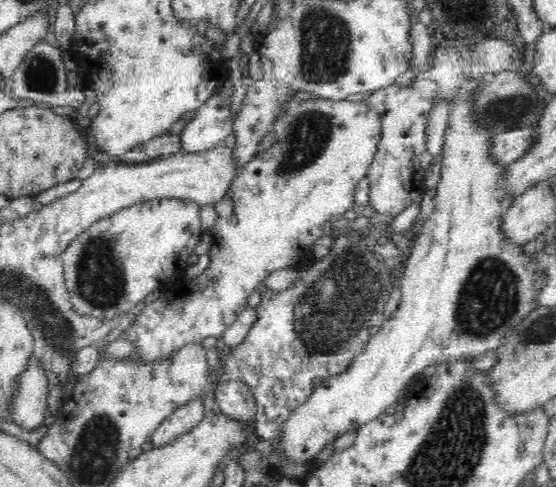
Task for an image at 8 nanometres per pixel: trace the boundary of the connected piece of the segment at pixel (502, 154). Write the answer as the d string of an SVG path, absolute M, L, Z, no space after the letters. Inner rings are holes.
M538 127L505 131L494 137L492 156L502 165L510 165L522 159L538 141Z

